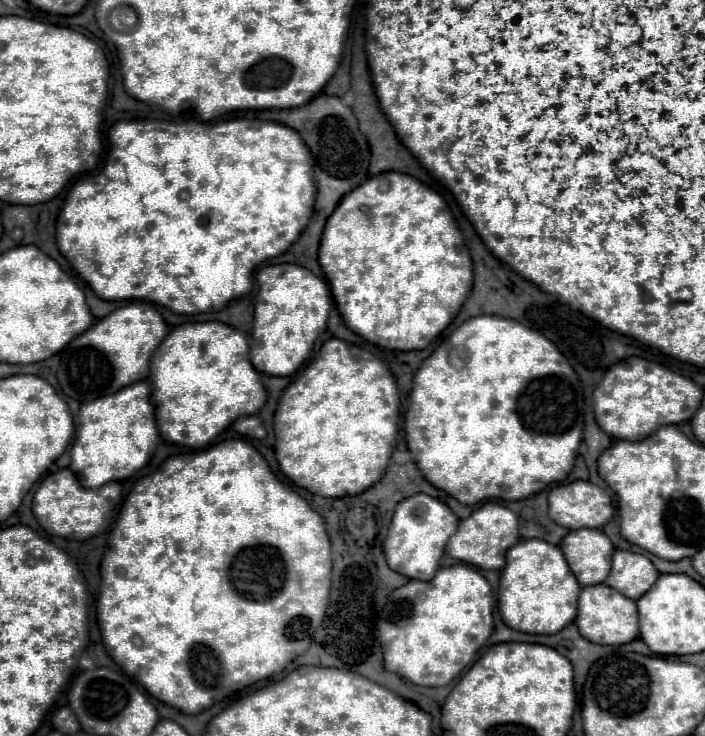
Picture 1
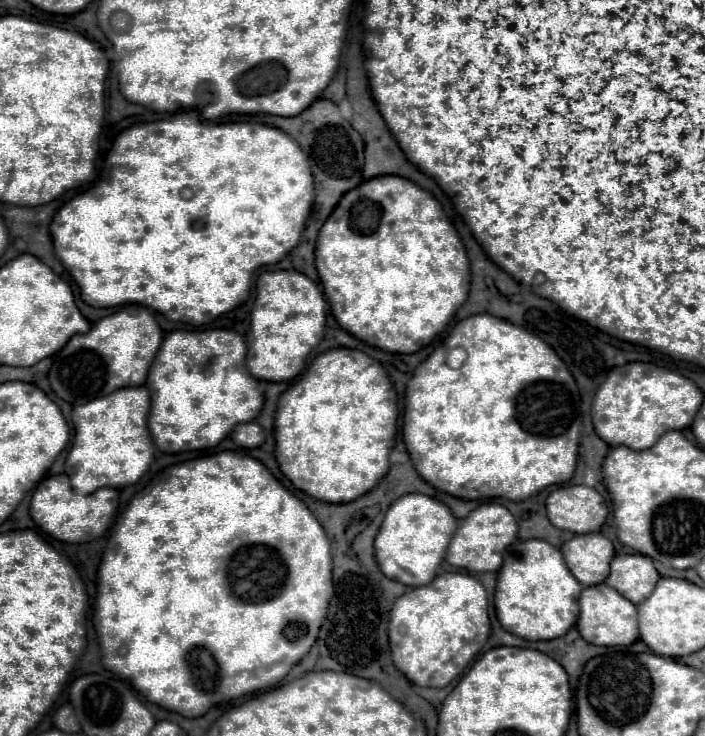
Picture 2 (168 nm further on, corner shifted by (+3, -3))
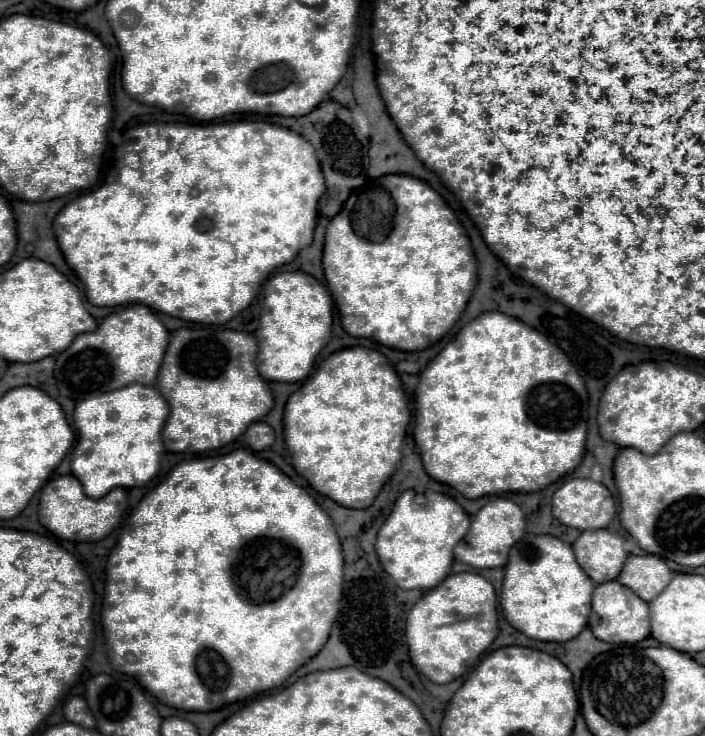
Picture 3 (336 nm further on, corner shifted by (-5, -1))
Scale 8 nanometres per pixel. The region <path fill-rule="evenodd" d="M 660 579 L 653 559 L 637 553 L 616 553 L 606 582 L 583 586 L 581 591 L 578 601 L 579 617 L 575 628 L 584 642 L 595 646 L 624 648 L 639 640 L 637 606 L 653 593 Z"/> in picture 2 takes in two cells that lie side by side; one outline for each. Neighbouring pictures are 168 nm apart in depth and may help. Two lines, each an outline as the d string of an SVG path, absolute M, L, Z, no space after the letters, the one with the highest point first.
M618 552L611 562L605 583L638 606L653 593L660 579L653 559L642 554L626 555Z
M607 583L583 586L578 601L579 617L575 628L584 642L598 646L624 648L639 640L637 605L625 599Z

